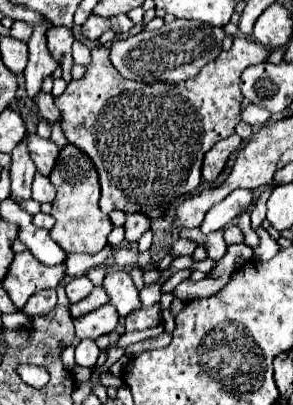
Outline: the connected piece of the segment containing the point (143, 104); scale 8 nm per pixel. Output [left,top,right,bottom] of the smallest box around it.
[56,35,270,219]

